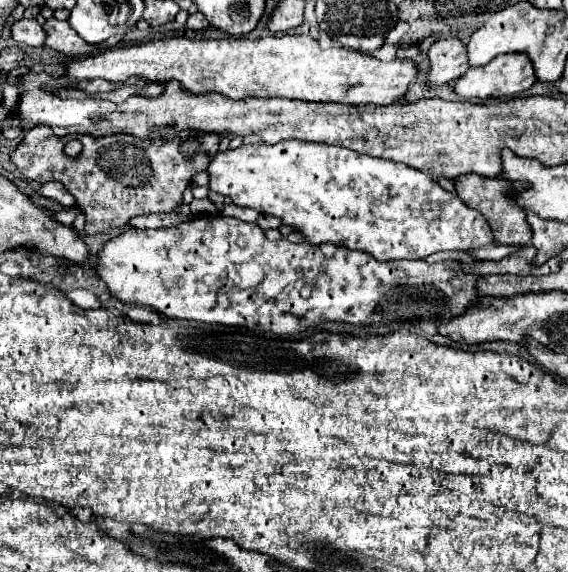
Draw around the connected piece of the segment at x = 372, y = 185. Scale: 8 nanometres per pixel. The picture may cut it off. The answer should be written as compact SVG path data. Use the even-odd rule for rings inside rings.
M278 141L274 145L266 145L266 143L254 143L254 145L240 145L236 149L228 149L224 153L216 153L210 167L210 189L228 197L232 203L236 205L244 205L244 207L252 207L262 215L274 215L282 221L282 225L292 227L294 231L302 233L306 237L308 243L312 245L322 245L322 243L334 243L338 247L346 247L346 249L358 249L358 251L366 251L370 253L374 259L378 261L394 261L394 259L426 259L430 253L436 251L470 251L470 249L480 249L484 245L492 245L494 243L494 235L492 229L486 221L486 217L482 217L482 213L470 209L456 193L448 193L444 191L430 175L412 169L408 165L402 163L394 163L394 161L382 161L376 157L366 157L360 153L350 153L350 149L334 149L334 145L314 145L308 141Z

